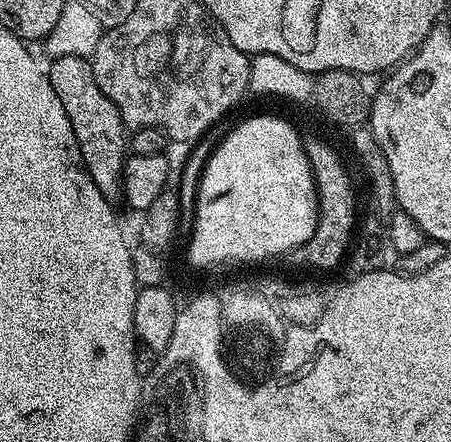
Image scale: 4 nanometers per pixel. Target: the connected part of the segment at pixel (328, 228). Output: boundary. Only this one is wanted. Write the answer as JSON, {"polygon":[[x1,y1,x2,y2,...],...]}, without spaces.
{"polygon":[[306,137,304,141,306,147,306,154,308,155,308,163,312,167,312,175,314,176,314,186,316,187,316,191,318,192,318,222,316,223,316,227,314,228,314,233,310,236,309,239,306,240,305,245,301,246,300,254,302,253,302,261,306,265,311,265,314,269,338,269,339,266,343,264,343,260,345,258,345,249,343,245,346,244,346,236,349,236,350,231,350,221,351,221,351,199,350,199,350,189,346,182,345,173,342,173,342,168,338,165,338,160,334,157,334,148,333,144,328,143,326,141,321,141,318,137]]}

